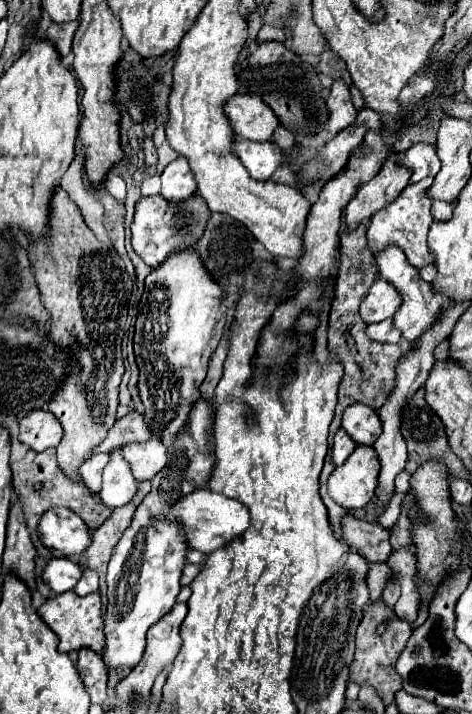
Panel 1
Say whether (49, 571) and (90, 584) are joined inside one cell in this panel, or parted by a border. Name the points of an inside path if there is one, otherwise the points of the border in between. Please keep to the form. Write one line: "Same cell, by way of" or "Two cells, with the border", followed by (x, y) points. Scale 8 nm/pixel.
Two cells, with the border (74, 591), (74, 588), (76, 588), (76, 586), (78, 585), (80, 578), (82, 578), (83, 569)

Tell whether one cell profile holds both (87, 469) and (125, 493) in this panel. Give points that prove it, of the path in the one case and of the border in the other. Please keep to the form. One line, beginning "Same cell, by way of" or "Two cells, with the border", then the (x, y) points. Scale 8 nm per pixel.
Two cells, with the border (98, 495), (101, 490), (103, 471), (104, 468), (108, 465), (108, 462), (111, 460), (111, 453)

